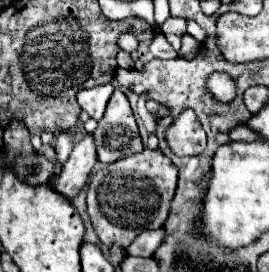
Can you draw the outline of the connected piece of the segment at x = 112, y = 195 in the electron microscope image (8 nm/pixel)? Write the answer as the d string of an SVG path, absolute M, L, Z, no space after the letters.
M143 148L109 166L103 166L91 178L87 190L87 214L97 238L109 246L119 242L129 246L143 230L157 230L169 216L169 204L177 188L177 168L161 152Z

